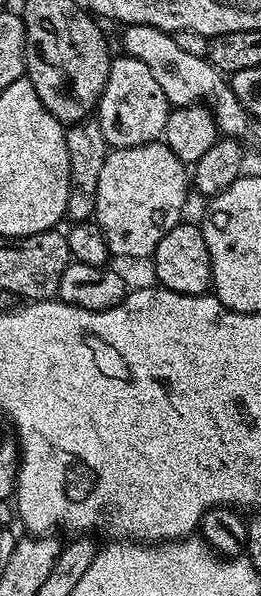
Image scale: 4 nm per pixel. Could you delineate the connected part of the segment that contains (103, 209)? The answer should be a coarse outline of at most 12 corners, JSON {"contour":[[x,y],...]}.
{"contour":[[164,141],[110,150],[95,222],[148,260],[182,222],[190,172]]}

